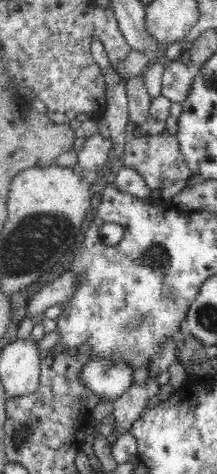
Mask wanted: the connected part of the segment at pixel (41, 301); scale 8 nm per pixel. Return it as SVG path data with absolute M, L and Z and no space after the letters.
M69 271L63 273L35 294L35 298L28 304L26 317L32 319L39 313L44 314L51 306L69 302L71 297L74 297L75 291L77 291L77 276L73 276Z

